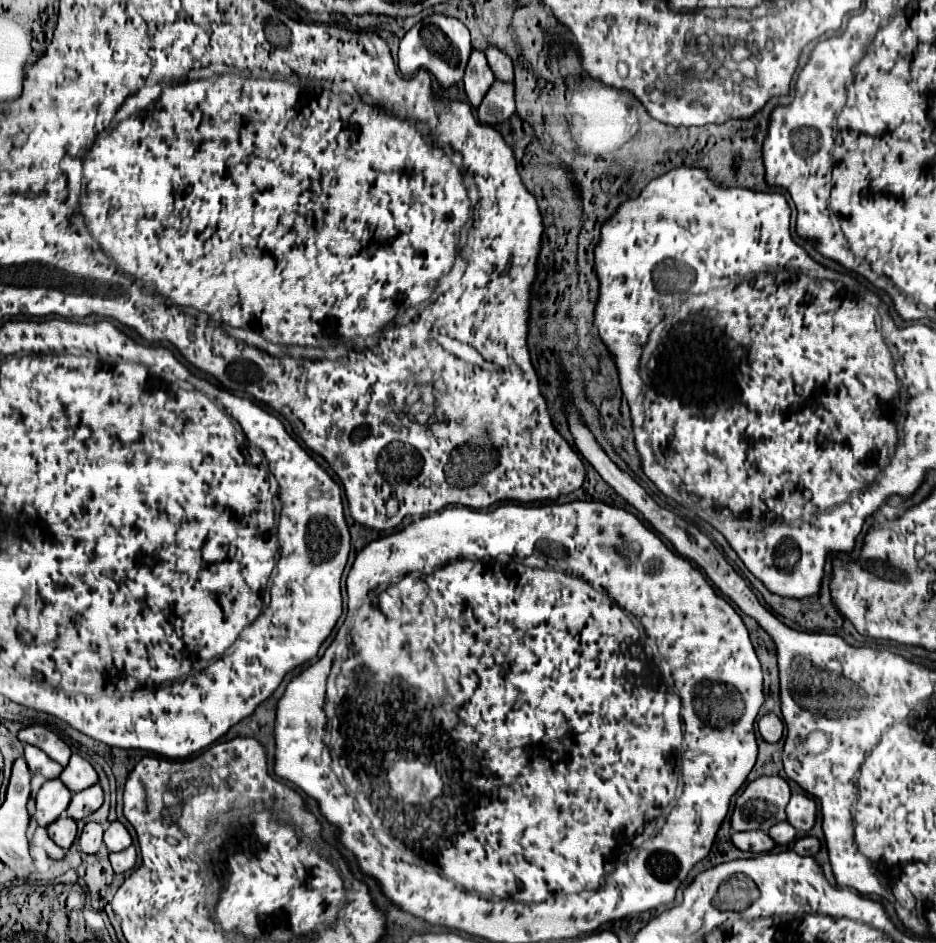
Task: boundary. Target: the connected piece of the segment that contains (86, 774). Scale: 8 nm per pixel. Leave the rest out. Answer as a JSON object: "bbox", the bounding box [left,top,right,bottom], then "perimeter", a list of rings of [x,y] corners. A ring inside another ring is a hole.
{"bbox":[60,754,98,792],"perimeter":[[[72,754],[68,766],[60,774],[60,780],[64,782],[64,786],[68,790],[80,792],[86,786],[92,786],[94,782],[98,782],[98,774],[96,774],[96,770],[92,768],[92,764],[88,760],[84,760],[78,754]]]}

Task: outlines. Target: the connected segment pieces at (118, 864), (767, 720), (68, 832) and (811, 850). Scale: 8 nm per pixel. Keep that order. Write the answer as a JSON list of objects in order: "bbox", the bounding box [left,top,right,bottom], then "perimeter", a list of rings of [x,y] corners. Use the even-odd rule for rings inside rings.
[{"bbox":[110,846,136,874],"perimeter":[[[130,846],[126,850],[120,850],[120,852],[112,852],[110,854],[110,862],[112,862],[112,868],[114,868],[116,874],[128,872],[136,864],[136,850],[134,850],[134,846]]]},{"bbox":[758,712,784,742],"perimeter":[[[770,712],[770,714],[766,714],[766,716],[760,718],[758,730],[760,730],[760,734],[762,734],[762,738],[764,738],[766,742],[778,742],[778,740],[782,738],[784,724],[782,724],[782,720],[780,720],[776,714]]]},{"bbox":[48,816,78,848],"perimeter":[[[60,816],[56,822],[52,822],[52,824],[48,826],[50,838],[52,838],[58,846],[62,846],[62,848],[70,848],[70,846],[72,846],[72,842],[74,842],[74,838],[76,838],[76,832],[78,832],[76,820],[72,820],[72,818],[68,818],[68,816]]]},{"bbox":[794,836,820,856],"perimeter":[[[802,836],[794,842],[794,850],[800,856],[816,856],[820,850],[820,840],[814,836]]]}]

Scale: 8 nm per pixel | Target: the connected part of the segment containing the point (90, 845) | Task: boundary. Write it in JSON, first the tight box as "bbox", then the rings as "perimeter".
{"bbox":[80,822,104,854],"perimeter":[[[88,822],[80,834],[80,848],[82,852],[86,854],[96,854],[102,846],[102,834],[104,834],[104,824],[98,824],[98,822]]]}

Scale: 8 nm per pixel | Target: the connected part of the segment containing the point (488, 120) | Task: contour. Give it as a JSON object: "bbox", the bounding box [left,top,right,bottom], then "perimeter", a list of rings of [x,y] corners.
{"bbox":[478,80,514,124],"perimeter":[[[496,80],[478,106],[478,118],[484,124],[498,124],[508,120],[514,110],[514,84],[504,84]]]}

